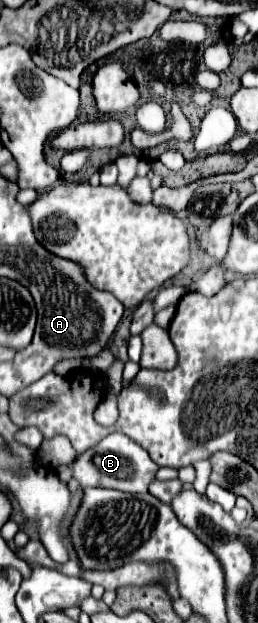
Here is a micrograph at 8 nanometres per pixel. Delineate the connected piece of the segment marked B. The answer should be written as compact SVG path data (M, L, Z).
M110 433L98 445L90 447L88 451L80 453L68 469L72 471L72 479L80 483L80 487L112 487L128 493L146 493L148 483L154 479L158 465L150 459L148 451L144 451L134 439L124 433Z

